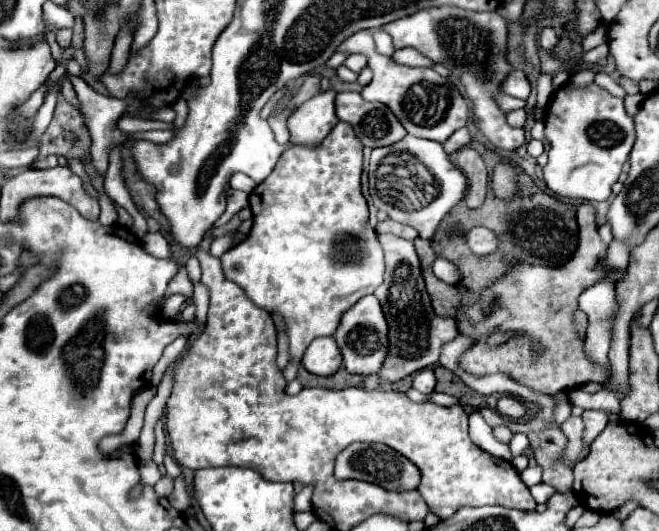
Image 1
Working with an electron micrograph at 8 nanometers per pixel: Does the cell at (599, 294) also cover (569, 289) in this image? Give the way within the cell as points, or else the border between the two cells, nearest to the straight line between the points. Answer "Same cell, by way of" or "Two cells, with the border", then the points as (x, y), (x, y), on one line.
Two cells, with the border (579, 310), (579, 298), (586, 289), (592, 288), (594, 285), (600, 284), (600, 281), (606, 279), (611, 279), (616, 284)

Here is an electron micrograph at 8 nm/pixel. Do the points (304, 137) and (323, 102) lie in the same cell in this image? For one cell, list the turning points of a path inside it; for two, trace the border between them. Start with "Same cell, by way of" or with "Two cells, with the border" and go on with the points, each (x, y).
Same cell, by way of (308, 118)

